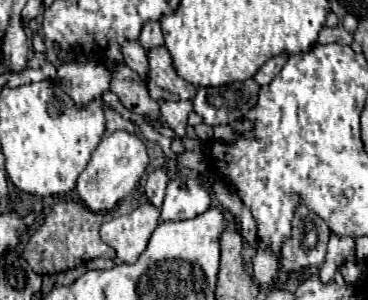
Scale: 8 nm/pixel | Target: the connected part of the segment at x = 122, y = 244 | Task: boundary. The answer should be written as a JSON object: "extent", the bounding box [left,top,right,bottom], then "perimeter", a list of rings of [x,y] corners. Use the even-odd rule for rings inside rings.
{"extent":[100,202,160,264],"perimeter":[[[150,202],[140,204],[128,216],[118,216],[102,224],[100,236],[106,244],[110,244],[120,262],[134,264],[138,256],[144,252],[148,238],[160,222],[160,210]]]}

